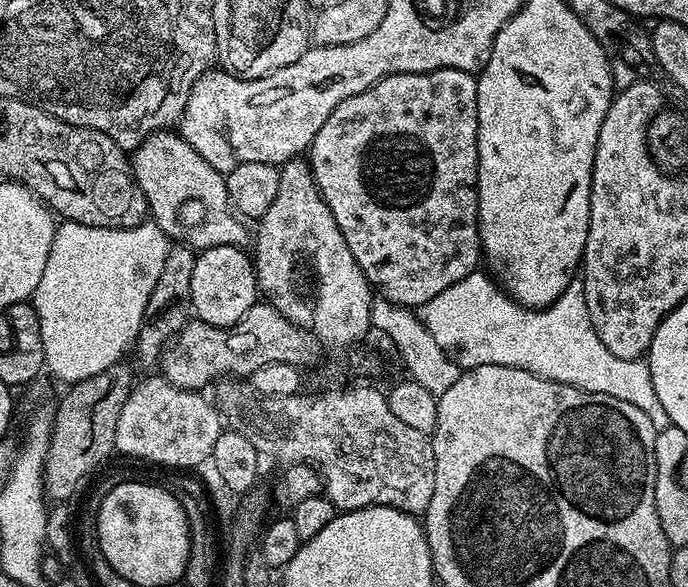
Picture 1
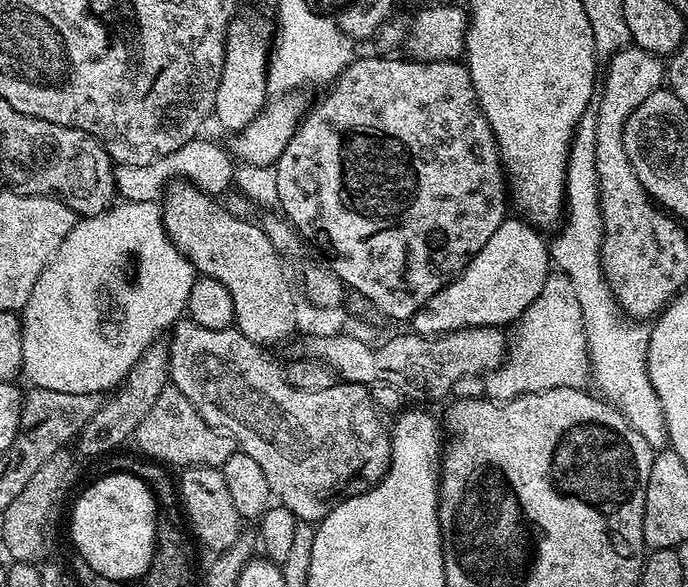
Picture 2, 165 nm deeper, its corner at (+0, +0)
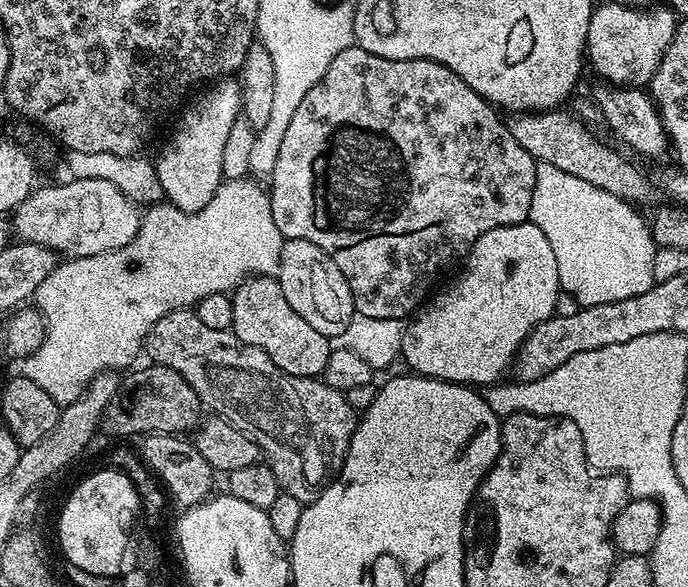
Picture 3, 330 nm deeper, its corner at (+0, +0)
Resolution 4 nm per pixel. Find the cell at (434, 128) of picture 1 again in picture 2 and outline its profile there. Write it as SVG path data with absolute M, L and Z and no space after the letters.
M353 59L320 104L305 111L275 167L280 212L301 237L328 252L336 277L355 295L366 297L375 311L408 322L431 296L460 275L502 226L510 212L510 193L467 63L403 59Z

